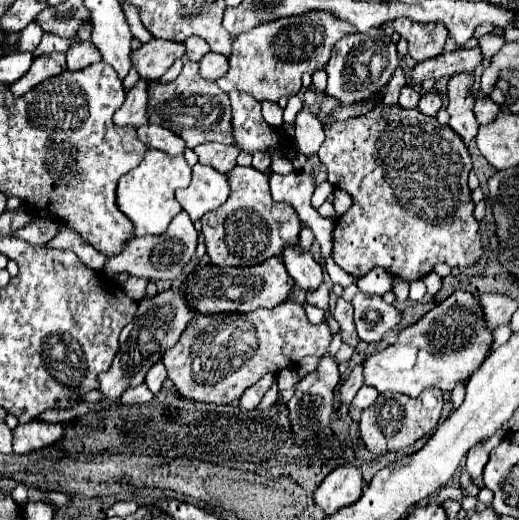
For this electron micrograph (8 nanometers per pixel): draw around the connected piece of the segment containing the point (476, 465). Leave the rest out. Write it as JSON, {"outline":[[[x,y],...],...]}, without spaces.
{"outline":[[[499,431],[497,435],[493,435],[493,439],[485,439],[485,443],[477,443],[477,447],[471,447],[469,449],[469,455],[467,455],[467,473],[473,477],[473,479],[477,479],[477,477],[481,477],[483,475],[483,469],[485,469],[485,465],[487,465],[487,461],[489,461],[489,453],[491,453],[491,449],[497,445],[497,443],[501,443],[501,439],[503,439],[503,431]]]}

